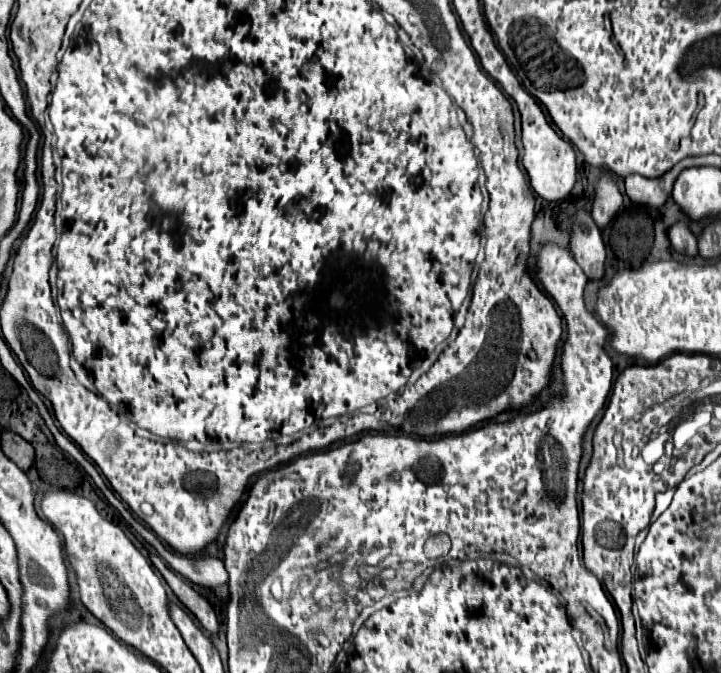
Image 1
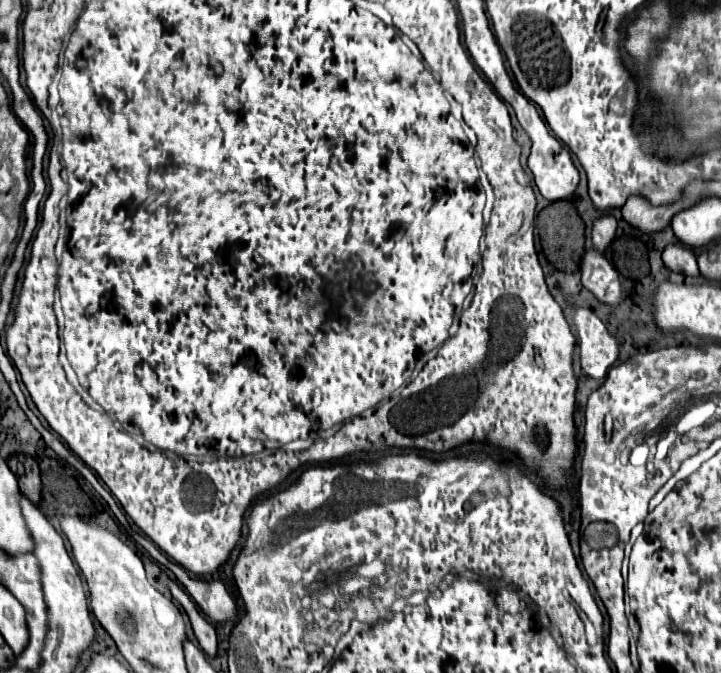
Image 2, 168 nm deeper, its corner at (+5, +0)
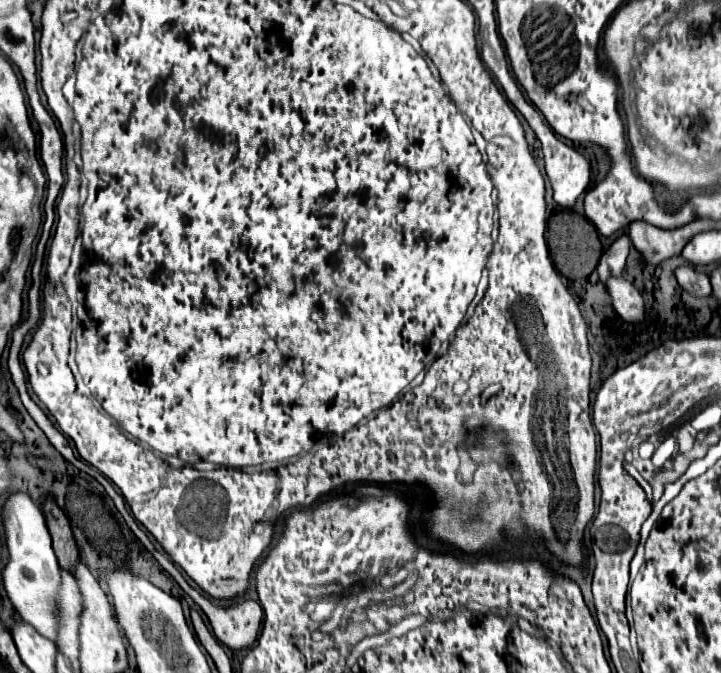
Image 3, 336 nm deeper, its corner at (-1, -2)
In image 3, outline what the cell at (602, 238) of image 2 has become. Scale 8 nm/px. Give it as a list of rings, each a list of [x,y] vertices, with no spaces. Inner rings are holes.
[[[626,234],[618,236],[618,238],[610,244],[610,248],[602,254],[600,264],[598,264],[598,268],[596,268],[602,282],[606,280],[606,276],[620,276],[620,274],[622,274],[624,264],[626,264],[628,250],[630,250],[630,238],[628,238]]]

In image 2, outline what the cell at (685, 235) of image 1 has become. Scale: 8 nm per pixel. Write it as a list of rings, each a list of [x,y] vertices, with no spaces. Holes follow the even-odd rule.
[[[674,244],[674,246],[666,246],[662,260],[666,264],[668,270],[672,272],[680,272],[686,276],[700,276],[698,272],[698,264],[696,264],[696,256],[690,248],[682,246],[682,244]]]

